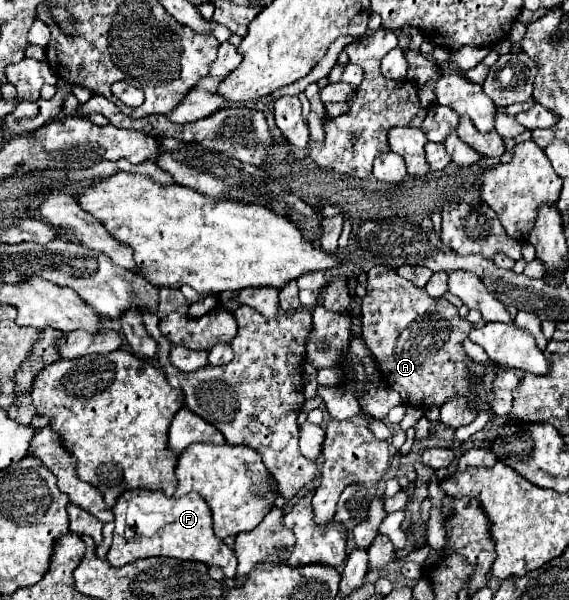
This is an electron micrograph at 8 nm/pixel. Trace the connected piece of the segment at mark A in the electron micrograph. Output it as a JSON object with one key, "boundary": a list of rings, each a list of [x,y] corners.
{"boundary":[[[379,265],[367,273],[367,295],[361,301],[361,321],[363,321],[363,339],[377,359],[381,375],[389,383],[389,389],[401,395],[405,405],[441,407],[449,397],[465,395],[473,409],[473,393],[469,393],[469,379],[467,379],[467,367],[471,367],[471,361],[463,351],[463,339],[469,335],[471,323],[459,317],[455,305],[451,305],[443,297],[441,299],[429,297],[425,289],[417,289],[411,281],[399,277],[393,267]]]}

